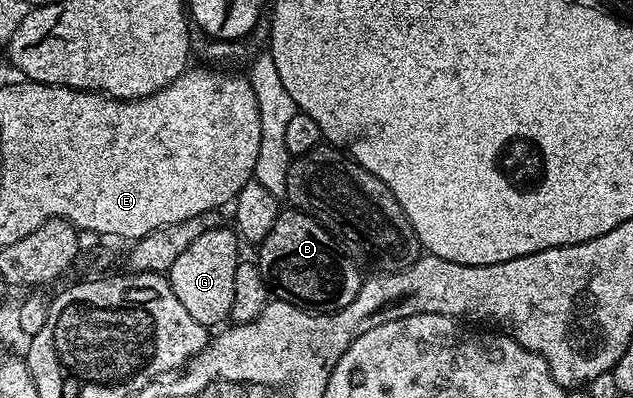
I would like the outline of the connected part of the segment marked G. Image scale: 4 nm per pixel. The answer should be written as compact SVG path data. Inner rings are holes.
M224 227L211 228L206 234L194 238L166 273L168 284L174 294L178 294L178 302L186 306L194 322L205 326L223 325L231 317L234 306L234 270L242 259L242 244L231 227Z

